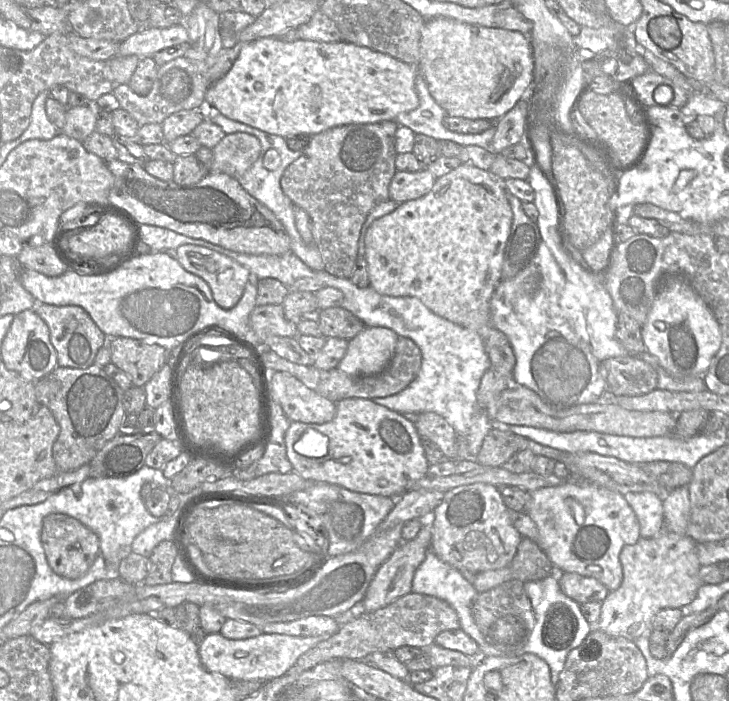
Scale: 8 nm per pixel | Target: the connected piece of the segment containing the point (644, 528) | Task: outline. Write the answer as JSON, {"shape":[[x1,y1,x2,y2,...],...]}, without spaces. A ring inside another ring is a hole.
{"shape":[[639,492,628,493,624,498,638,519,641,538,652,538,664,531,663,497]]}

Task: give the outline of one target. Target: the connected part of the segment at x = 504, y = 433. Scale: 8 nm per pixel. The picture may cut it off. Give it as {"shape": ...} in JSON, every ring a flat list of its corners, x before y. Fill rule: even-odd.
{"shape":[[496,425,485,436,476,461,485,467,502,467,513,455,526,449,527,440]]}

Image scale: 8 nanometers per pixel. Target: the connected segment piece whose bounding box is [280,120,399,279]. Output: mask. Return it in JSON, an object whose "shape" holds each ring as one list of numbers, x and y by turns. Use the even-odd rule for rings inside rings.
{"shape":[[396,120,347,124,311,136,301,156,281,177,281,188,293,204,307,212,314,245,329,274,350,279,358,257,362,226,372,209,389,200,389,185,397,169]]}

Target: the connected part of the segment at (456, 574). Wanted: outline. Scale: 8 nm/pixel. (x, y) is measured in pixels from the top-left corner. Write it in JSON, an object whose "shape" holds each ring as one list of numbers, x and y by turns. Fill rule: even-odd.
{"shape":[[429,551,414,574,412,592,434,596,448,602,459,616,461,629,477,643,480,649,480,657,487,657,481,652,483,637,472,616,472,604,478,592,458,569,443,562,435,553]]}

